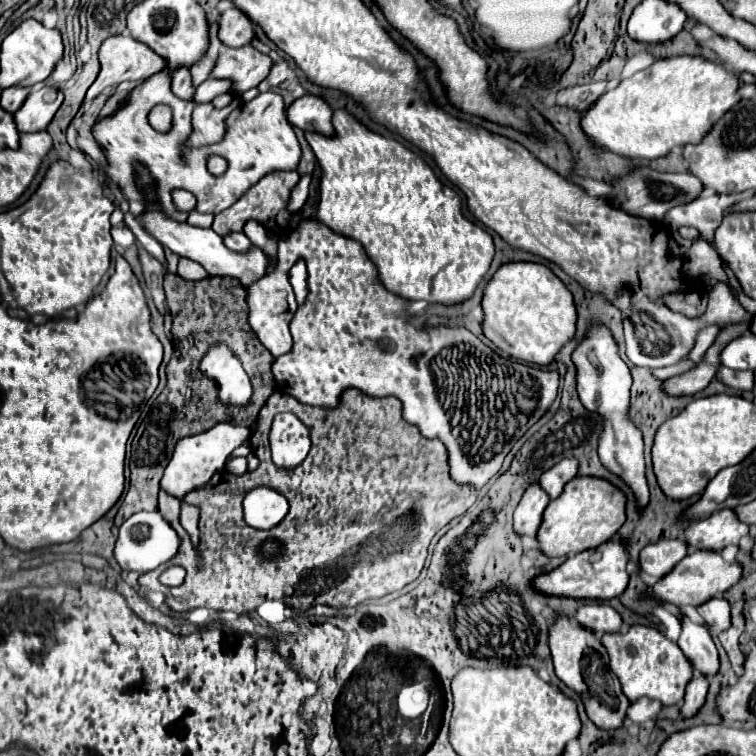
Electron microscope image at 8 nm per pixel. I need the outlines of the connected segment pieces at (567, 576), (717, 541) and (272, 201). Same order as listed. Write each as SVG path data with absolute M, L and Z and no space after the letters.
M608 540L598 548L584 550L580 554L570 556L562 566L552 570L550 574L542 574L534 578L534 588L542 594L570 596L570 598L594 598L594 600L610 600L620 596L628 586L628 544L624 540Z
M722 510L714 512L714 516L708 516L706 520L700 520L698 524L690 524L684 530L686 542L692 548L706 548L706 550L722 550L728 544L740 542L748 534L748 524L742 524L734 510Z
M274 170L270 174L266 174L264 178L258 180L258 184L254 184L254 188L250 188L240 200L236 200L230 208L218 212L214 216L214 224L212 228L224 236L228 232L240 232L244 228L244 222L246 220L258 220L262 224L268 224L270 218L274 218L278 212L284 212L286 210L286 200L290 196L290 190L298 184L300 180L300 174L298 172L282 172L282 170Z

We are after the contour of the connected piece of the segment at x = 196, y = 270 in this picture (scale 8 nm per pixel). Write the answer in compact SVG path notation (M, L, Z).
M183 257L178 262L177 274L185 280L191 281L201 280L209 276L200 264Z

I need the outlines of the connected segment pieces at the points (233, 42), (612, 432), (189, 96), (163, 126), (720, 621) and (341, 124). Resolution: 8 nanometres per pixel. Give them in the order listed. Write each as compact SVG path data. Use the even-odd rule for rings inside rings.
M228 8L222 12L218 36L226 46L240 48L240 46L246 46L252 42L254 24L252 24L252 20L248 20L246 14L240 12L240 8Z
M606 326L590 330L586 340L572 354L578 370L578 396L586 408L600 412L604 416L604 432L600 436L598 454L602 464L618 474L638 496L638 504L648 502L648 484L644 476L644 454L642 454L642 434L640 430L626 420L626 408L630 402L632 376L624 360L618 356L618 346Z
M180 68L178 72L174 72L174 76L172 76L172 90L174 90L174 94L176 94L178 98L182 98L182 100L188 100L188 102L194 100L196 88L194 88L194 84L192 84L190 70L188 70L188 68Z
M160 104L151 110L148 120L155 130L166 132L172 125L172 111L168 106Z
M714 596L698 606L700 616L708 626L718 626L720 630L726 630L730 626L730 602L722 596Z
M344 110L334 112L332 124L336 128L334 138L306 134L306 142L322 170L316 218L332 232L360 242L366 256L378 270L378 280L388 292L410 302L426 300L428 304L442 306L454 306L470 300L490 270L494 258L492 236L478 224L464 218L460 196L450 186L444 186L418 154L392 138L370 132Z

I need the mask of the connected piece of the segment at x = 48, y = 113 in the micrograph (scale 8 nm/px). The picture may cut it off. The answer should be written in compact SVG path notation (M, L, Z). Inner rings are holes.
M44 86L26 98L26 104L14 114L18 132L42 132L52 122L56 110L60 108L64 94L54 86Z

